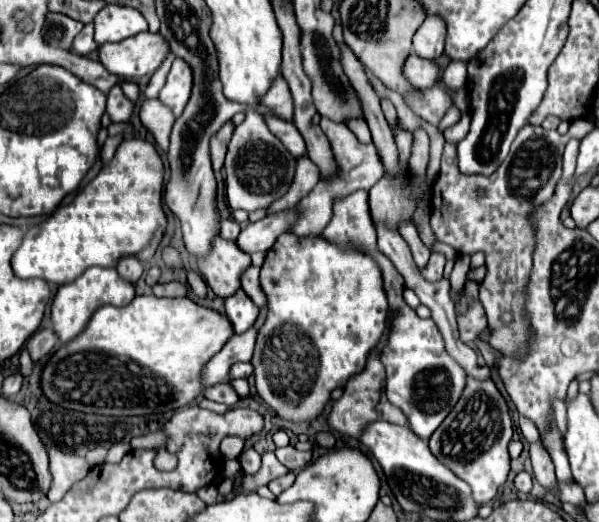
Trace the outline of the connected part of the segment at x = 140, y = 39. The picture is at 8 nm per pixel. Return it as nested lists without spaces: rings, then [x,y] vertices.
[[[140,32],[136,36],[130,36],[122,42],[116,44],[104,44],[100,46],[100,62],[106,66],[108,72],[122,76],[126,80],[136,80],[136,78],[144,78],[144,76],[152,76],[168,58],[172,50],[168,48],[168,40],[160,34],[152,34],[152,32]]]

